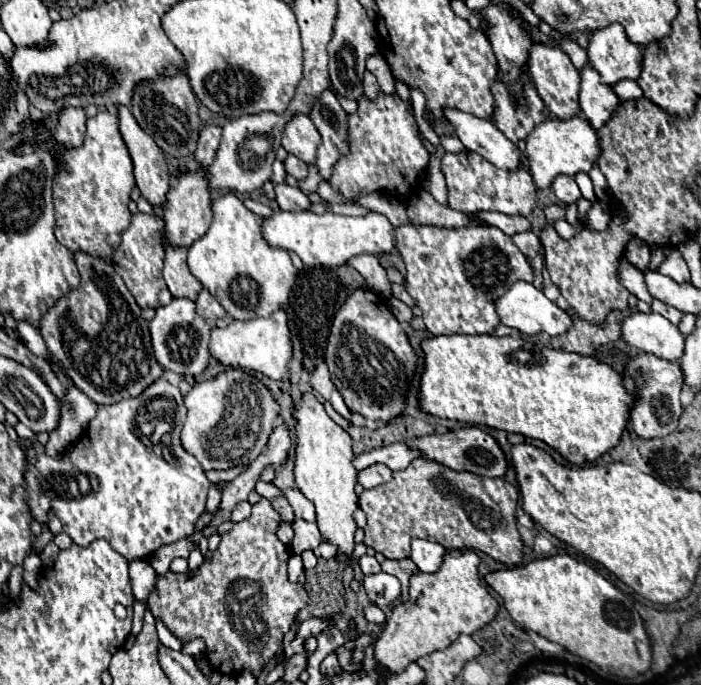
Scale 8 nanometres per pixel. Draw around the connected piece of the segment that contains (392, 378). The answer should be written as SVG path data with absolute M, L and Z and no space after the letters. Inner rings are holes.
M355 289L347 297L331 325L325 361L331 371L331 381L343 395L349 409L355 409L371 421L391 421L403 411L417 355L399 321L391 315L377 293L369 289Z

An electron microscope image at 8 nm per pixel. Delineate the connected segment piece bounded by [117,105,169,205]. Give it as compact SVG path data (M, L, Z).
M117 105L117 115L119 115L119 133L129 149L131 161L133 161L133 173L135 173L135 183L141 191L141 195L151 203L151 205L163 205L165 195L169 191L169 169L163 157L163 151L157 147L151 135L147 135L131 115L127 105Z

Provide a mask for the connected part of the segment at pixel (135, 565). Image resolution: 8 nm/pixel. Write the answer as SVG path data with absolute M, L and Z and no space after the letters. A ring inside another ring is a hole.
M131 561L129 563L129 577L131 577L131 587L133 587L133 595L137 601L147 601L151 589L155 587L155 577L157 573L151 569L151 565L147 561Z

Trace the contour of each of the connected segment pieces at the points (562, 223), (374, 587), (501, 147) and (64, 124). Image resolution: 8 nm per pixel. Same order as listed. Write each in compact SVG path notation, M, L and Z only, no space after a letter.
M560 219L555 222L554 228L562 238L569 240L573 238L579 228L581 229L581 226L579 223L577 225L569 225L565 219Z
M377 573L377 575L365 575L363 579L363 587L367 591L367 597L377 605L377 607L387 607L391 605L399 593L401 593L401 587L399 587L399 581L397 577L389 575L389 573Z
M453 107L443 109L443 113L453 125L459 141L469 151L483 155L487 161L499 165L501 169L515 169L519 161L525 161L519 149L507 137L503 137L503 133L499 133L499 129L495 129L489 119L481 119Z
M65 107L57 115L57 127L55 127L55 139L59 145L67 147L79 147L83 143L85 133L85 109L83 107Z

